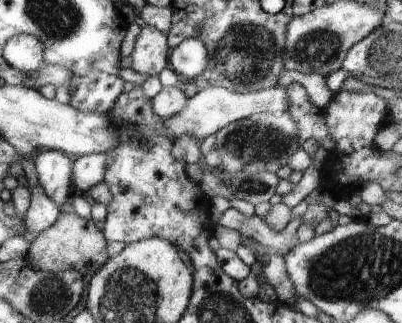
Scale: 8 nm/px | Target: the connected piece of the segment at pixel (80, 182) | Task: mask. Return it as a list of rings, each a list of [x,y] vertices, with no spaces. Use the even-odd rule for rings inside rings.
[[[91,153],[82,157],[74,158],[71,169],[71,183],[75,193],[85,196],[86,192],[102,183],[107,169],[107,153]]]

